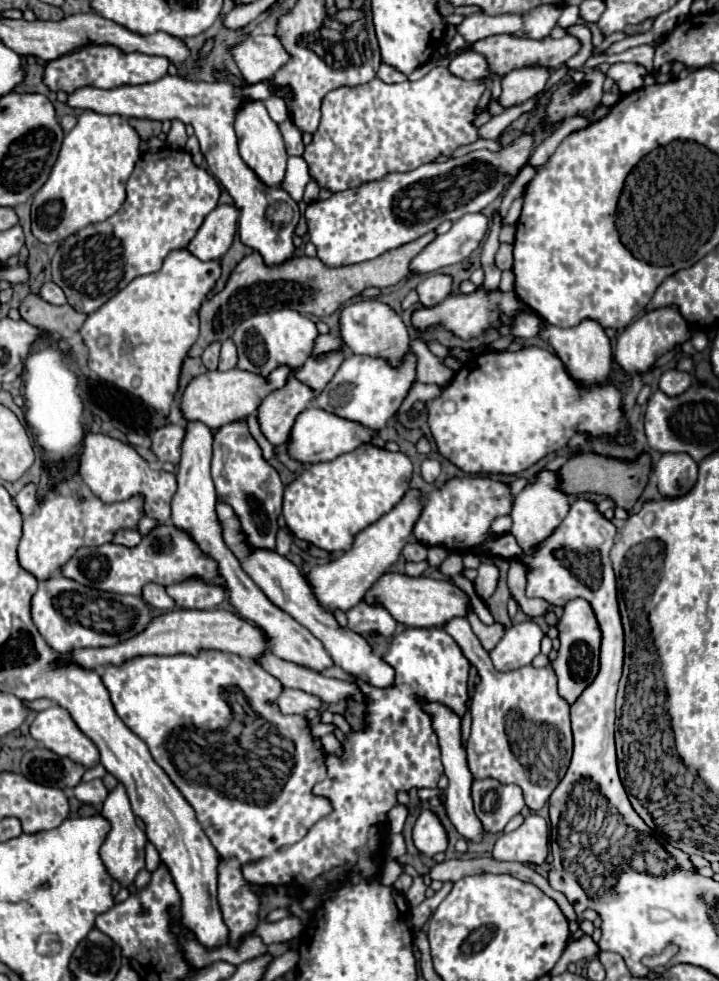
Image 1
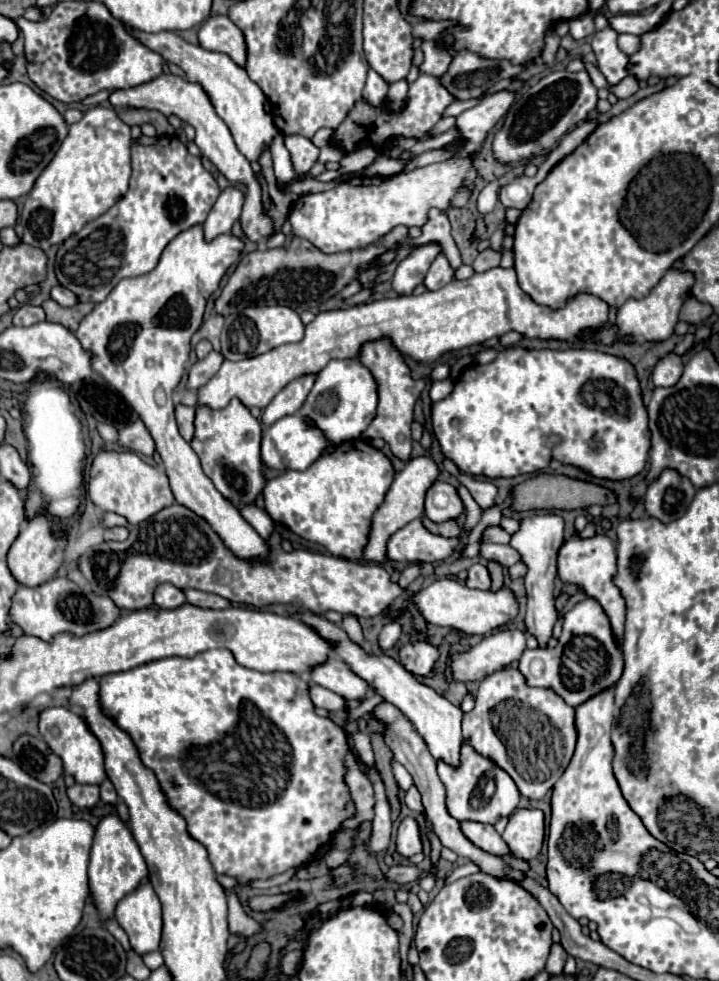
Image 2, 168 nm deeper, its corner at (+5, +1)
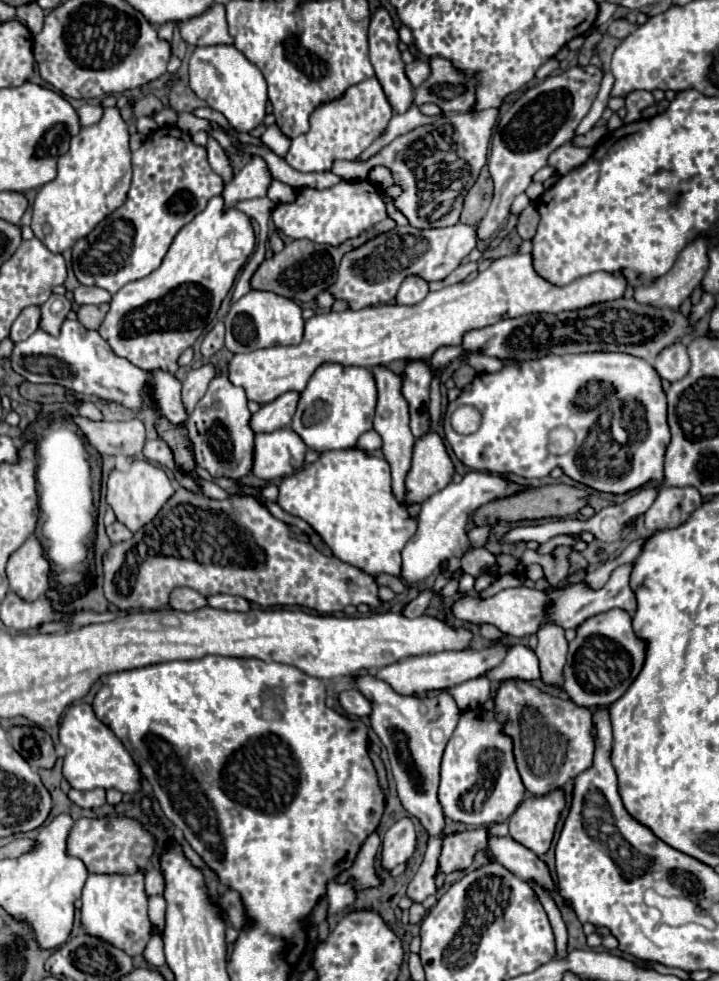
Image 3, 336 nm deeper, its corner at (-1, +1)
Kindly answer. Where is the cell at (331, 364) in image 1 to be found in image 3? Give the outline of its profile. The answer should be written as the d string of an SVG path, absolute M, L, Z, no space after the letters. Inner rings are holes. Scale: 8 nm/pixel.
M285 392L277 400L263 404L261 410L251 416L251 428L255 432L273 432L289 426L299 398L301 398L299 392Z

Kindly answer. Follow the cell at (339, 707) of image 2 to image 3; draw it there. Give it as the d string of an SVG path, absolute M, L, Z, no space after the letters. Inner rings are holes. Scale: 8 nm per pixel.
M355 688L339 692L337 700L339 700L341 708L343 708L347 714L351 714L351 716L363 718L363 716L369 716L369 714L371 714L371 704L369 704L369 700L365 700L363 694L359 694Z

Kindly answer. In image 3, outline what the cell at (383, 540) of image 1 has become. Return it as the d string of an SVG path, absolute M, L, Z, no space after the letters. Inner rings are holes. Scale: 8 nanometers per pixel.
M427 432L413 448L413 464L405 478L405 504L423 504L453 480L453 472L443 440L435 432Z

